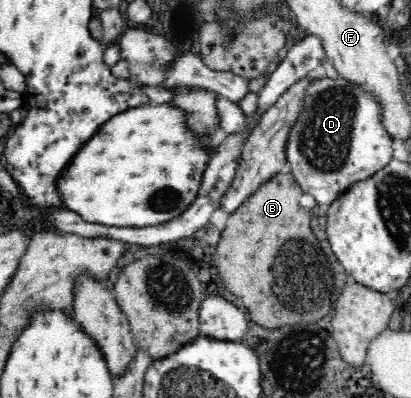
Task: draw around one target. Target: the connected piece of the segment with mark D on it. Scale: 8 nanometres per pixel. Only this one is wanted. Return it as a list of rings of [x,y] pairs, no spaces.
[[[315,72],[308,76],[311,76],[310,82],[304,89],[297,115],[289,126],[285,155],[291,172],[304,193],[310,193],[315,197],[316,203],[327,207],[347,186],[375,174],[378,169],[392,161],[393,137],[385,131],[381,122],[383,104],[367,88],[359,83],[349,82],[341,75],[329,78],[323,73]]]

